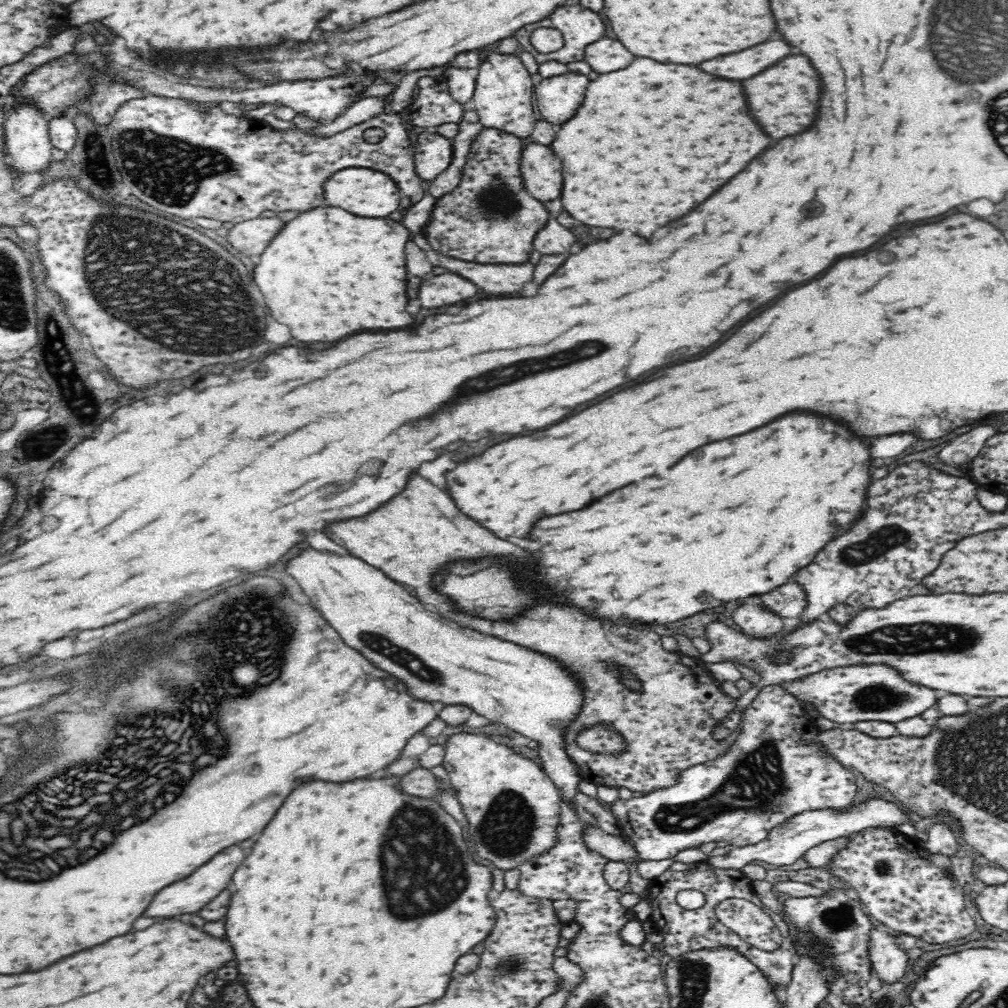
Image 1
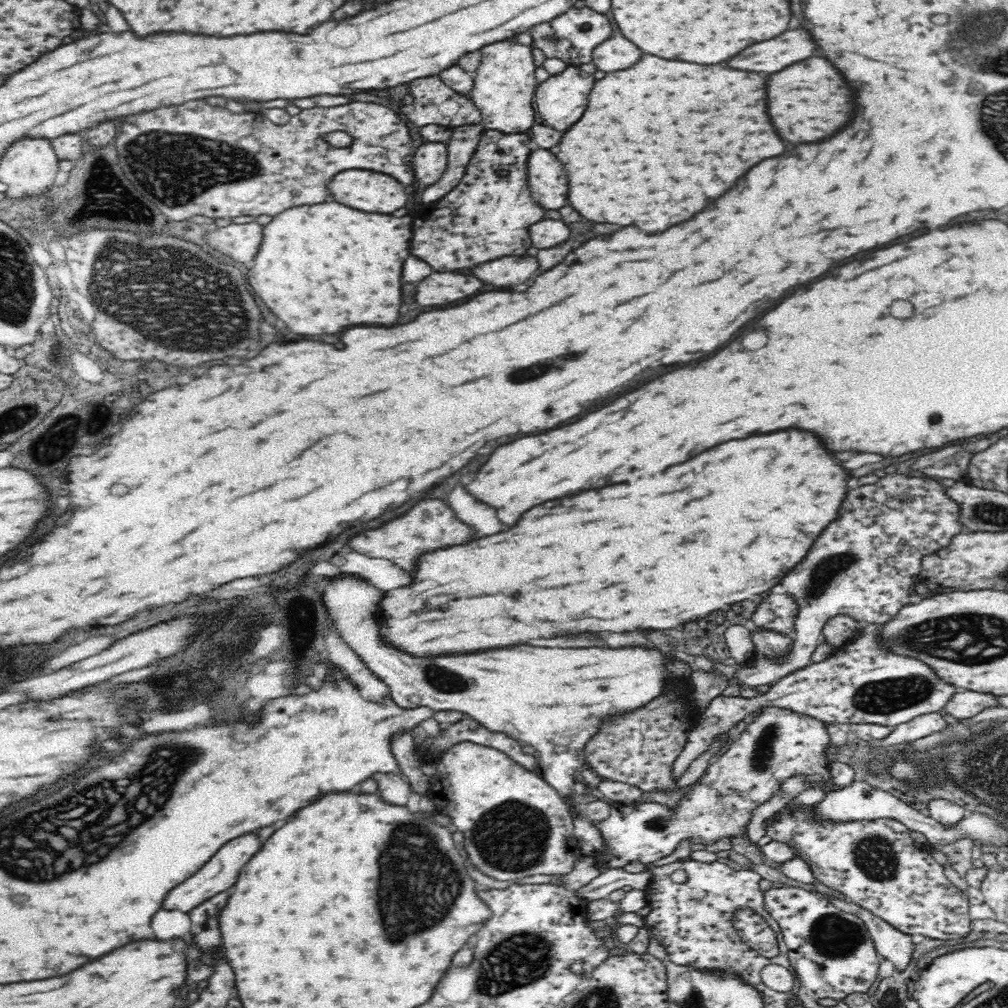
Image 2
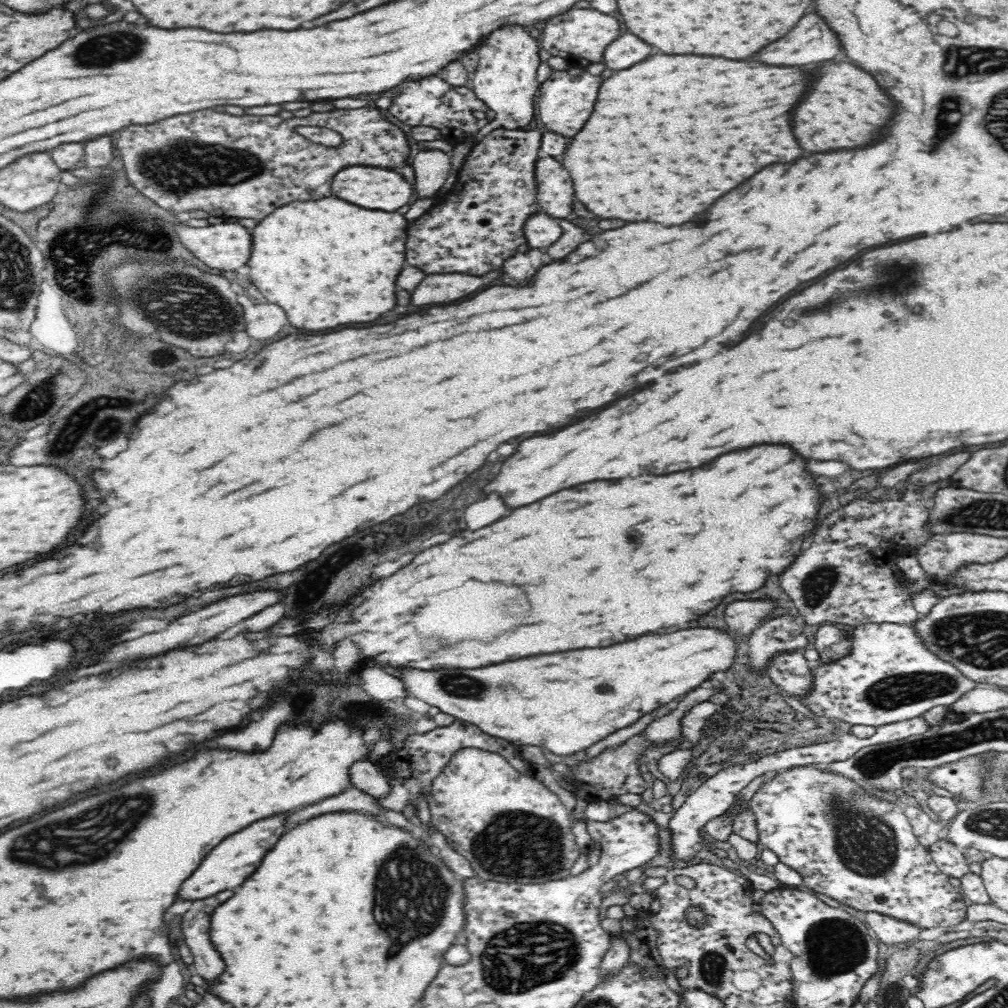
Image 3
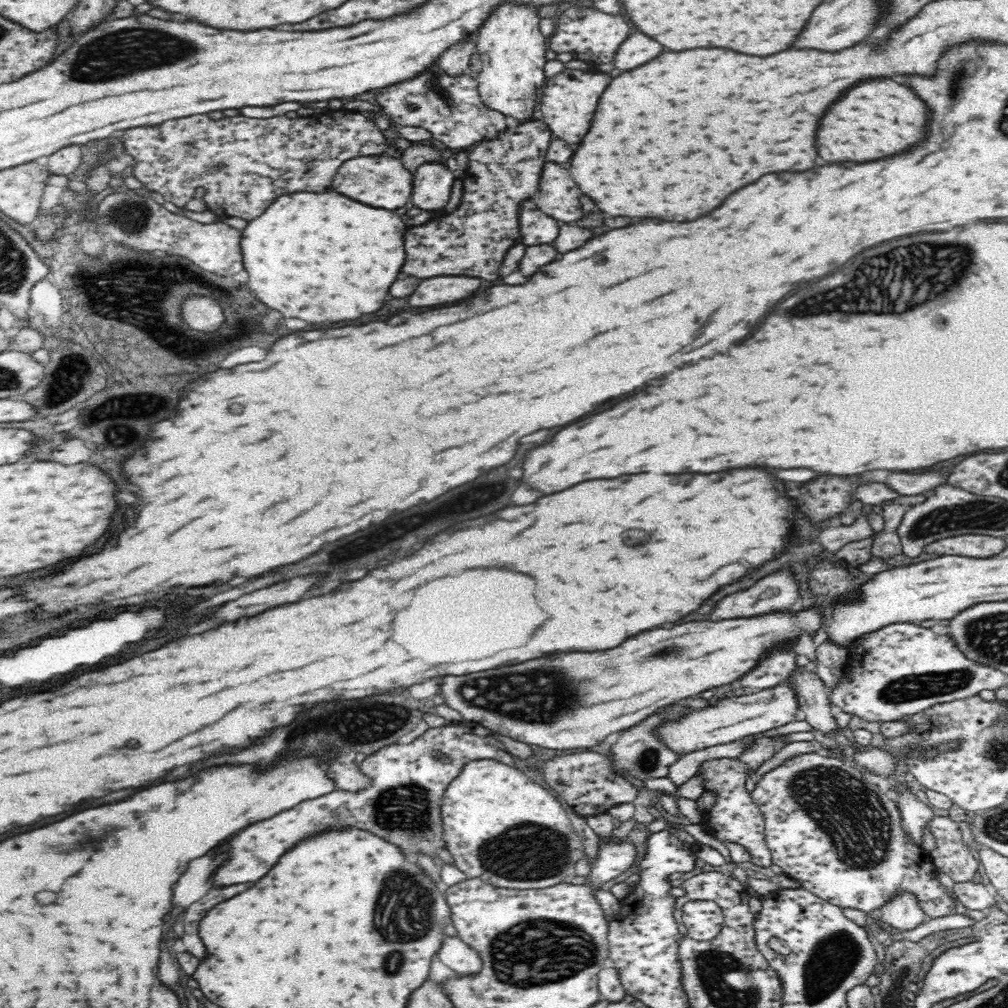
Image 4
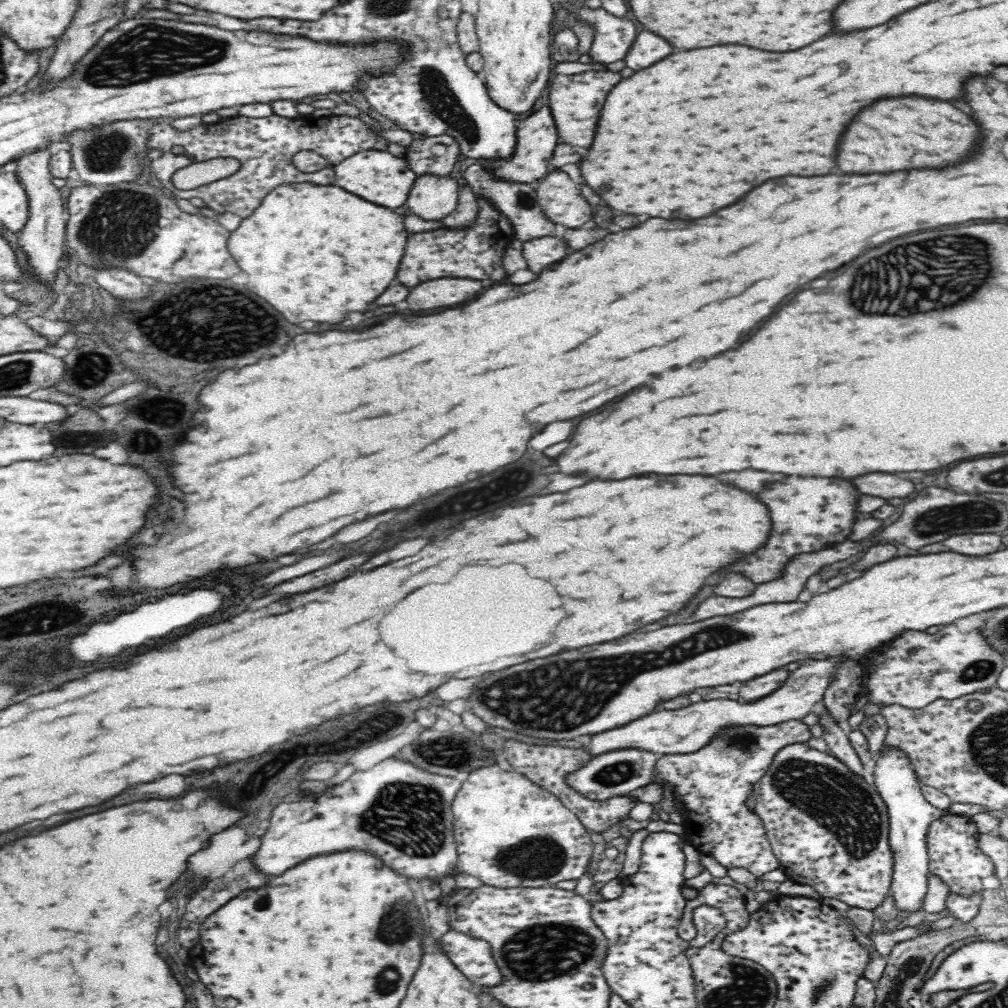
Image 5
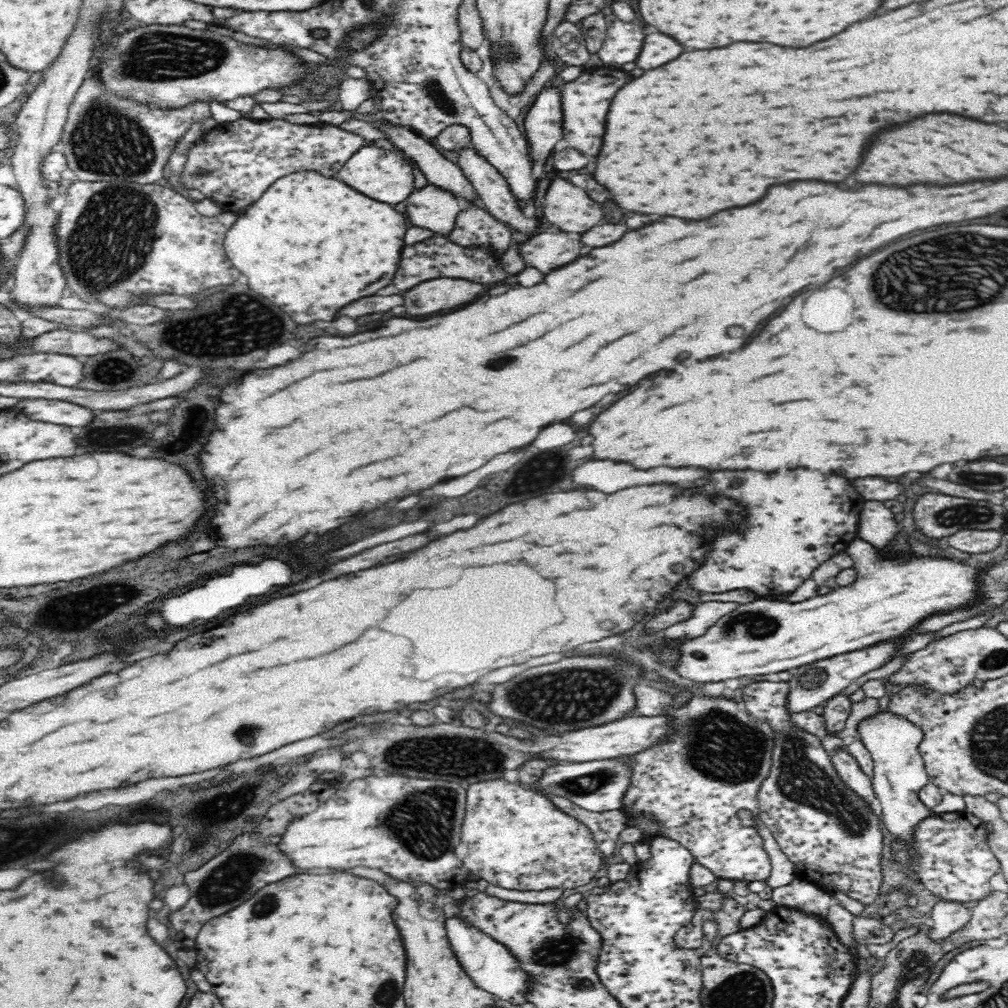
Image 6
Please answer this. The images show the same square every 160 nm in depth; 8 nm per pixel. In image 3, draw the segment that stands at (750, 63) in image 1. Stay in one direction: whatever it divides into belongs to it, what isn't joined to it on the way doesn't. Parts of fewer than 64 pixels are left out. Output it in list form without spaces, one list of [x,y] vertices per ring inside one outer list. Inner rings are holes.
[[[816,14],[804,16],[794,30],[790,30],[784,38],[772,42],[770,46],[762,48],[758,54],[754,54],[754,60],[768,64],[768,66],[804,66],[818,60],[832,60],[838,54],[838,38],[836,34],[824,26],[824,20]]]

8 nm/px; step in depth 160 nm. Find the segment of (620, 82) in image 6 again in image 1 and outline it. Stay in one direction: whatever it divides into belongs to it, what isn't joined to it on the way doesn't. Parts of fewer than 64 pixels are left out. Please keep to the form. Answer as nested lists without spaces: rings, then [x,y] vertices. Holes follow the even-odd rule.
[[[572,72],[548,80],[542,79],[534,90],[538,96],[542,120],[548,120],[552,124],[564,124],[568,118],[572,118],[584,100],[588,82],[590,80],[586,76]]]

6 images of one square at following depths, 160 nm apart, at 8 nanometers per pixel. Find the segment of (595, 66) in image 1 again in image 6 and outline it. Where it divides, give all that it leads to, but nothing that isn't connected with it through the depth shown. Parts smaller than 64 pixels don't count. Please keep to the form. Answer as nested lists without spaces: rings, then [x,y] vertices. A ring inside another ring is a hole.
[[[654,32],[644,38],[644,46],[636,60],[636,66],[640,66],[642,70],[652,70],[652,68],[658,68],[662,64],[676,60],[682,52],[684,48],[674,38]]]

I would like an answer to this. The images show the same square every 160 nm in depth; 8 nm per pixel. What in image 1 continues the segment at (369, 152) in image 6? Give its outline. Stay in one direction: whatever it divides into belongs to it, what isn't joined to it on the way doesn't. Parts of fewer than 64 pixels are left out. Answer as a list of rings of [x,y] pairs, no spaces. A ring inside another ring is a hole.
[[[348,168],[336,172],[328,182],[324,184],[323,190],[326,190],[326,206],[338,206],[344,208],[356,216],[366,216],[366,218],[384,218],[398,210],[400,204],[400,190],[388,174],[376,172],[376,170],[364,170],[364,168]]]

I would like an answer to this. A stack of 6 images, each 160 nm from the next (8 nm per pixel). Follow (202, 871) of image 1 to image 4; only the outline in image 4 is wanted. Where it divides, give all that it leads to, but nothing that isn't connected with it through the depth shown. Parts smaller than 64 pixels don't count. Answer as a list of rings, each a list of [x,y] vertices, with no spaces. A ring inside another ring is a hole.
[[[474,721],[430,727],[408,744],[383,746],[360,764],[361,771],[373,782],[366,790],[350,792],[337,788],[330,794],[300,802],[290,810],[283,810],[236,833],[228,842],[226,862],[212,876],[214,886],[260,880],[296,842],[332,826],[370,830],[372,834],[388,838],[388,842],[400,846],[406,856],[416,854],[418,848],[434,858],[436,850],[445,847],[440,816],[444,790],[448,782],[458,776],[462,766],[474,758],[494,759],[515,766],[512,754],[494,732]]]

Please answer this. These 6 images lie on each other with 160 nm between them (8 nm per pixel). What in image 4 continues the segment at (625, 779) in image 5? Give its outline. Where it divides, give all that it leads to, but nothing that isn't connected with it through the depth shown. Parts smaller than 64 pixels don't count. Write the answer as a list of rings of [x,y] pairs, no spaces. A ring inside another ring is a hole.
[[[676,703],[672,708],[664,708],[662,712],[656,712],[645,718],[632,728],[623,731],[618,740],[613,744],[612,752],[614,757],[610,757],[613,761],[615,770],[619,774],[623,774],[626,778],[640,778],[647,780],[648,778],[668,777],[669,768],[678,759],[678,754],[674,753],[663,743],[663,740],[657,734],[657,730],[668,721],[673,721],[690,713],[692,708],[684,706],[682,703]]]

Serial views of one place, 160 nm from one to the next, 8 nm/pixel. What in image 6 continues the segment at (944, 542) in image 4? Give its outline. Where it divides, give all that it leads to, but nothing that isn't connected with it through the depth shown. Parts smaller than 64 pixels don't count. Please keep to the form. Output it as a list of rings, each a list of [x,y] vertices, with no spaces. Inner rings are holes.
[[[959,530],[946,540],[950,546],[968,552],[968,554],[980,554],[996,550],[1001,545],[1002,533],[998,530]]]

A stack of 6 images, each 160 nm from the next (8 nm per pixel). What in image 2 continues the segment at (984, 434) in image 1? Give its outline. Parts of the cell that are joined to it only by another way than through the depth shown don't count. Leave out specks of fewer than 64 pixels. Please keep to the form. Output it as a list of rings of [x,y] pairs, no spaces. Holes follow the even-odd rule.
[[[962,442],[962,444],[943,446],[940,450],[920,456],[918,462],[912,466],[912,470],[914,468],[919,470],[925,477],[939,476],[964,481],[973,455],[972,443]]]

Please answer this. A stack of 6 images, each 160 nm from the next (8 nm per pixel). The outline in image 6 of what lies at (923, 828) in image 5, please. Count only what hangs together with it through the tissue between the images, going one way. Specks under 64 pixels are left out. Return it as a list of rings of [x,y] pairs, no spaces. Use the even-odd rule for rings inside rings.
[[[888,710],[860,721],[858,730],[858,738],[873,758],[871,781],[876,797],[882,805],[884,827],[890,833],[892,842],[900,843],[909,852],[907,864],[900,868],[911,869],[910,864],[918,860],[918,852],[913,850],[913,836],[926,818],[936,815],[932,809],[928,809],[922,803],[919,796],[920,790],[929,783],[929,776],[926,774],[924,761],[918,750],[920,738],[924,736],[924,733],[908,720],[892,715]]]

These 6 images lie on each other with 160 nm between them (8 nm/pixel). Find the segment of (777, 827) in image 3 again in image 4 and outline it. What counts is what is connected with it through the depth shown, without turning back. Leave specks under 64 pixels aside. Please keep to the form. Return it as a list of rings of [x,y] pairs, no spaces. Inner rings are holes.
[[[820,752],[799,754],[785,760],[774,770],[763,774],[751,791],[751,798],[762,812],[763,820],[765,821],[765,841],[770,849],[772,863],[780,866],[783,872],[790,878],[799,880],[801,886],[812,892],[812,894],[840,908],[855,908],[856,910],[870,912],[876,910],[876,908],[882,908],[884,904],[892,901],[896,895],[910,893],[919,901],[920,909],[924,911],[924,916],[929,916],[930,919],[950,916],[956,913],[958,902],[953,896],[950,896],[948,888],[939,881],[938,870],[932,863],[928,852],[921,845],[918,845],[909,834],[906,835],[900,807],[898,807],[895,797],[891,794],[884,794],[875,783],[870,784],[864,777],[864,773],[860,769],[856,769],[854,764],[836,757],[825,757]]]

